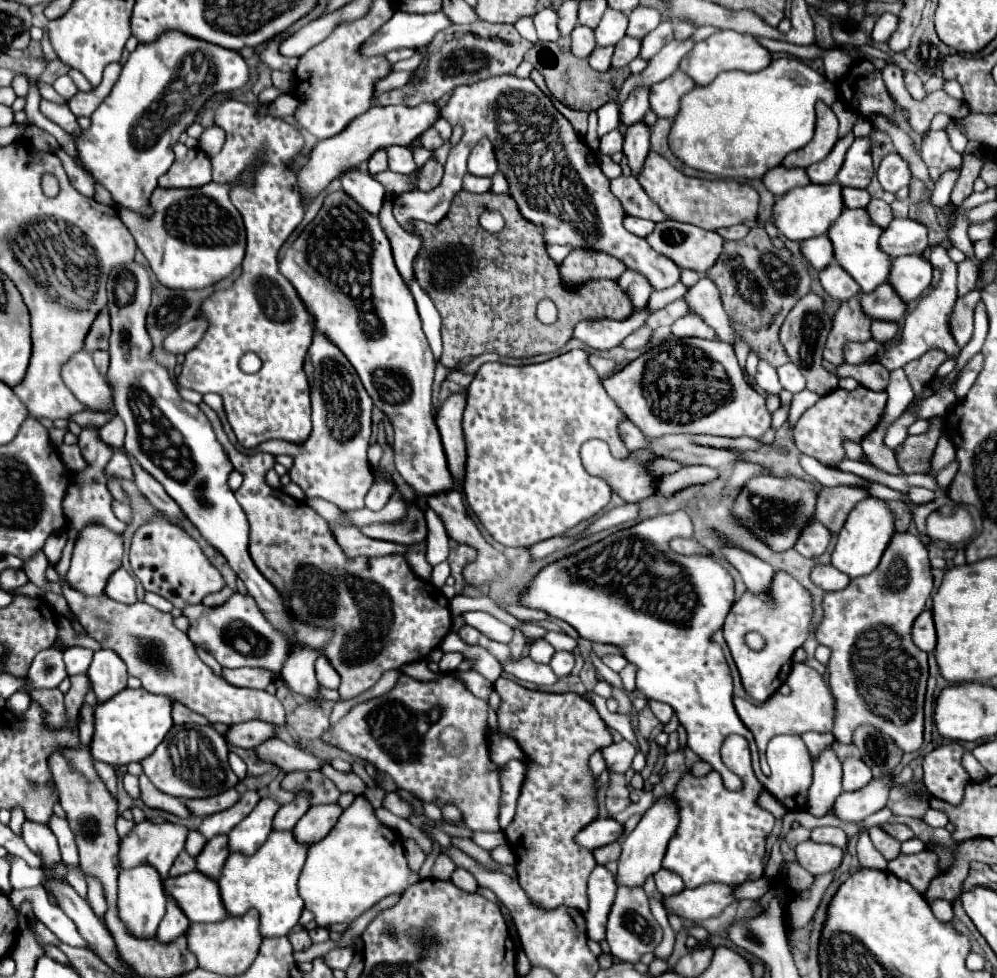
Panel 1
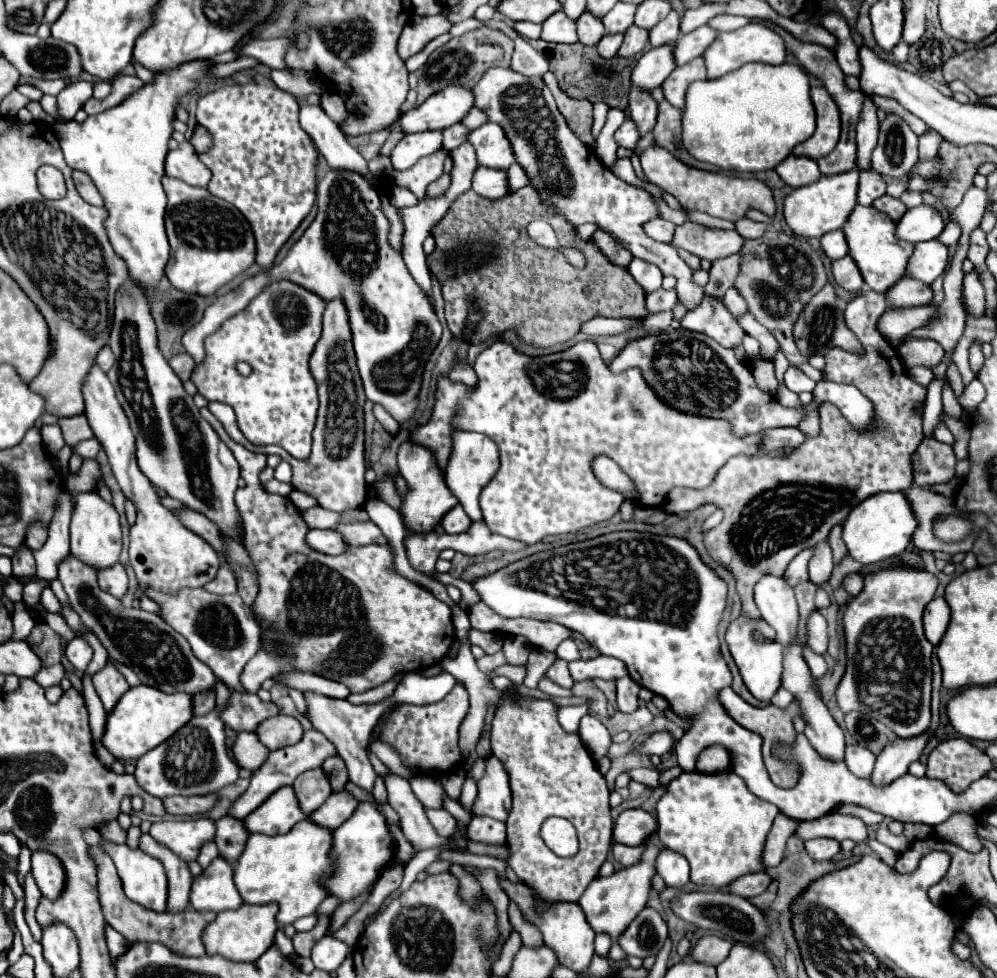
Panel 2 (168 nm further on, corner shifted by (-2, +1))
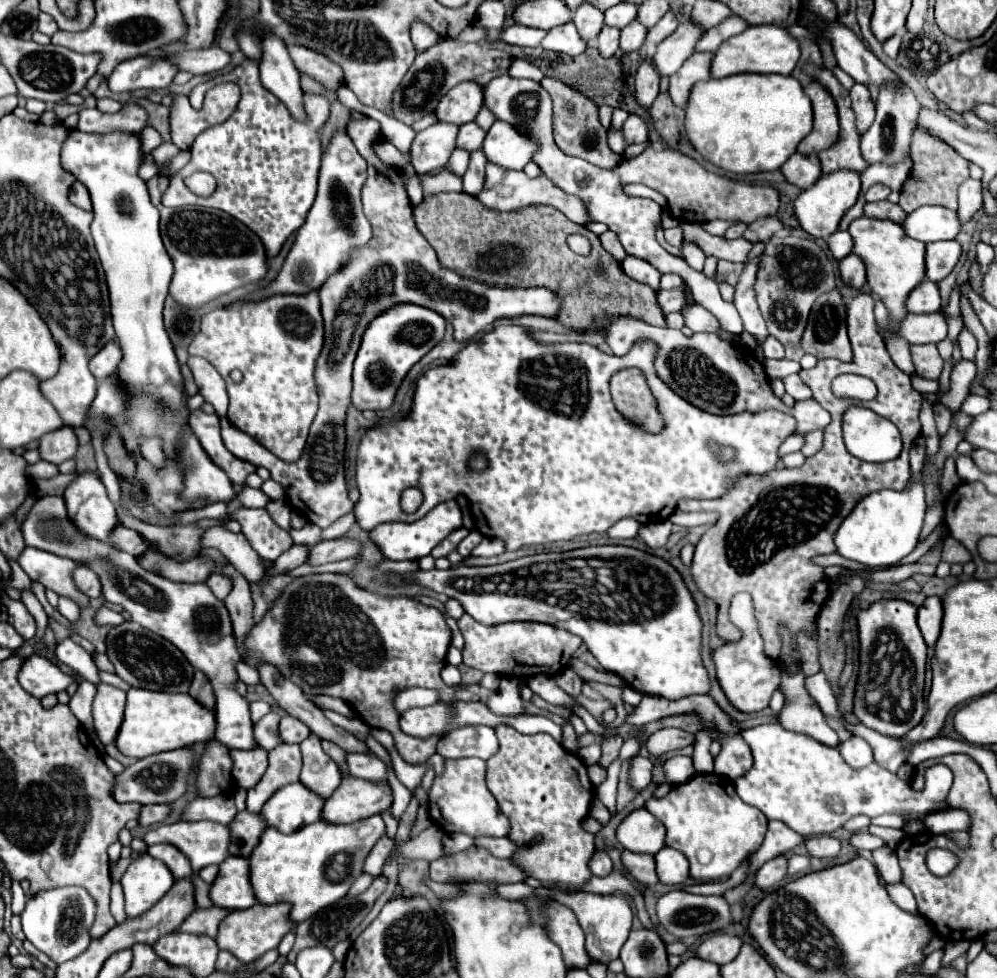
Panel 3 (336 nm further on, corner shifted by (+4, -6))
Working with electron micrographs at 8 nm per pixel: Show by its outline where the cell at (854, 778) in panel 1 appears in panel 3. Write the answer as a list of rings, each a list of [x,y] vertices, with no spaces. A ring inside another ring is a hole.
[[[850,737],[848,741],[844,741],[840,747],[840,753],[844,757],[844,761],[854,767],[854,769],[862,769],[868,767],[874,759],[872,759],[872,749],[870,745],[862,739],[862,737]]]

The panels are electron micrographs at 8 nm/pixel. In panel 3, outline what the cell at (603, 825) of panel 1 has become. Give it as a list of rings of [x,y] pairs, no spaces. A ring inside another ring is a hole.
[[[636,809],[618,825],[616,841],[632,853],[654,855],[664,847],[664,827],[646,809]]]

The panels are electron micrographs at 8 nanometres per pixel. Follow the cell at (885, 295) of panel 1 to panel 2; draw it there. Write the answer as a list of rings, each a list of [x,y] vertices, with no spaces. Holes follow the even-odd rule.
[[[904,276],[898,284],[894,284],[888,292],[888,306],[892,308],[908,308],[908,306],[922,306],[932,302],[932,288],[920,280]]]

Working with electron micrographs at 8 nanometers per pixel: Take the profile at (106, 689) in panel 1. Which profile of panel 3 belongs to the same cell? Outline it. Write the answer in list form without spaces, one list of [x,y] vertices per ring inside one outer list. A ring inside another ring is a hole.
[[[98,683],[96,689],[98,691],[94,697],[94,707],[92,707],[94,727],[96,727],[100,741],[108,745],[108,743],[114,743],[118,727],[122,723],[126,693],[108,683]]]

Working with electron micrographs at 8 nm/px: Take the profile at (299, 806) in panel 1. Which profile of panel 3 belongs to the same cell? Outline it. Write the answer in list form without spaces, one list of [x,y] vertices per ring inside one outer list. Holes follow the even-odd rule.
[[[310,733],[310,739],[304,739],[300,743],[302,755],[304,755],[304,767],[300,775],[300,783],[308,789],[312,789],[318,797],[328,799],[332,791],[340,785],[340,769],[338,765],[322,751],[318,735]]]

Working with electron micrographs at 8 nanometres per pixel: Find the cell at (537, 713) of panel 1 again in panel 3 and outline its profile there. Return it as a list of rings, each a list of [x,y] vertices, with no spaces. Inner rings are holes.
[[[498,725],[494,731],[500,749],[486,761],[486,783],[512,825],[508,839],[518,851],[510,859],[528,877],[554,885],[552,891],[556,893],[566,893],[566,887],[584,887],[592,879],[588,863],[596,851],[594,835],[582,827],[594,799],[586,765],[546,733],[522,735],[510,725]],[[536,835],[542,835],[542,839],[536,841]]]

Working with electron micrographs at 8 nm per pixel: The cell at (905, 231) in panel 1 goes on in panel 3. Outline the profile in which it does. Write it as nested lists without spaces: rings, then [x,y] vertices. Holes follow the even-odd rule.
[[[920,207],[904,219],[902,227],[908,237],[922,243],[954,239],[960,233],[956,213],[946,207]]]

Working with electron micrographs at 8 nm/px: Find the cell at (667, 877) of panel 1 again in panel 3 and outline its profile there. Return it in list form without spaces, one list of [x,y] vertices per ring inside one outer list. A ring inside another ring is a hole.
[[[664,847],[654,855],[654,859],[660,883],[682,885],[688,879],[688,861],[680,851]]]

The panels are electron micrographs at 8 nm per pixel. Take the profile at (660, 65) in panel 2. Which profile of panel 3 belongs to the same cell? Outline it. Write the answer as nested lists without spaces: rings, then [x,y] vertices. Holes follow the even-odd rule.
[[[682,23],[674,31],[674,35],[664,39],[658,45],[656,53],[650,57],[656,71],[662,77],[674,75],[682,67],[682,63],[692,55],[694,43],[698,41],[700,35],[702,35],[702,29],[698,29],[694,23]]]

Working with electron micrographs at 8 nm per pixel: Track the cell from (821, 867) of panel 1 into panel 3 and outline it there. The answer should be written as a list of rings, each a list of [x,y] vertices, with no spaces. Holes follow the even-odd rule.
[[[820,835],[820,837],[810,837],[806,843],[806,849],[812,857],[824,859],[824,857],[836,857],[840,851],[840,843],[838,839],[832,839],[828,835]]]

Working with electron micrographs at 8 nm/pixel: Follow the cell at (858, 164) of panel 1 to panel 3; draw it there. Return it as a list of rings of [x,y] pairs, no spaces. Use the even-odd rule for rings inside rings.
[[[856,83],[850,89],[850,97],[852,97],[854,115],[856,115],[856,129],[860,135],[864,135],[868,131],[870,123],[874,121],[874,101],[870,97],[870,91],[860,83]]]

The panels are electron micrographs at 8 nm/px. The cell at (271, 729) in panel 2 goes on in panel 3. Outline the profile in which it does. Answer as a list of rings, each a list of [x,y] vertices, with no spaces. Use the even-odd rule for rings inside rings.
[[[284,717],[280,721],[278,731],[280,731],[278,735],[280,735],[282,743],[302,743],[310,735],[310,729],[302,721],[298,721],[294,717]]]

